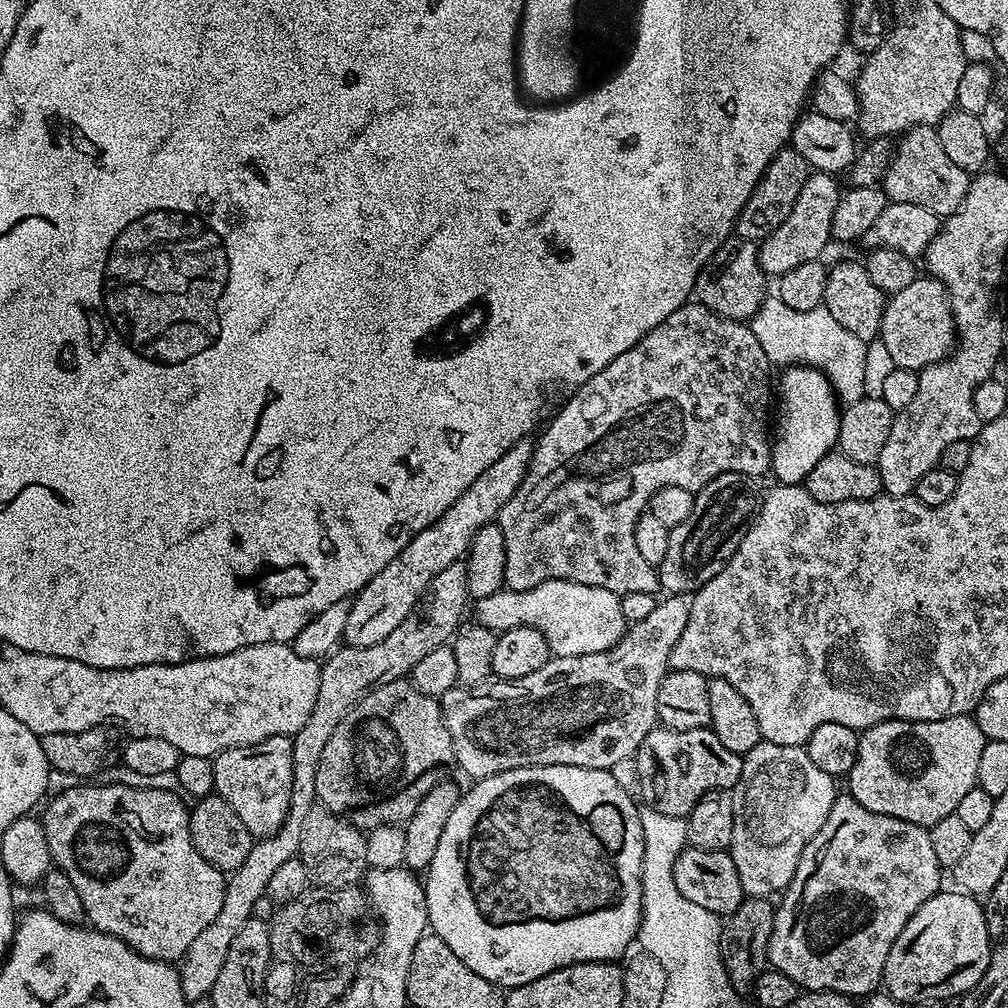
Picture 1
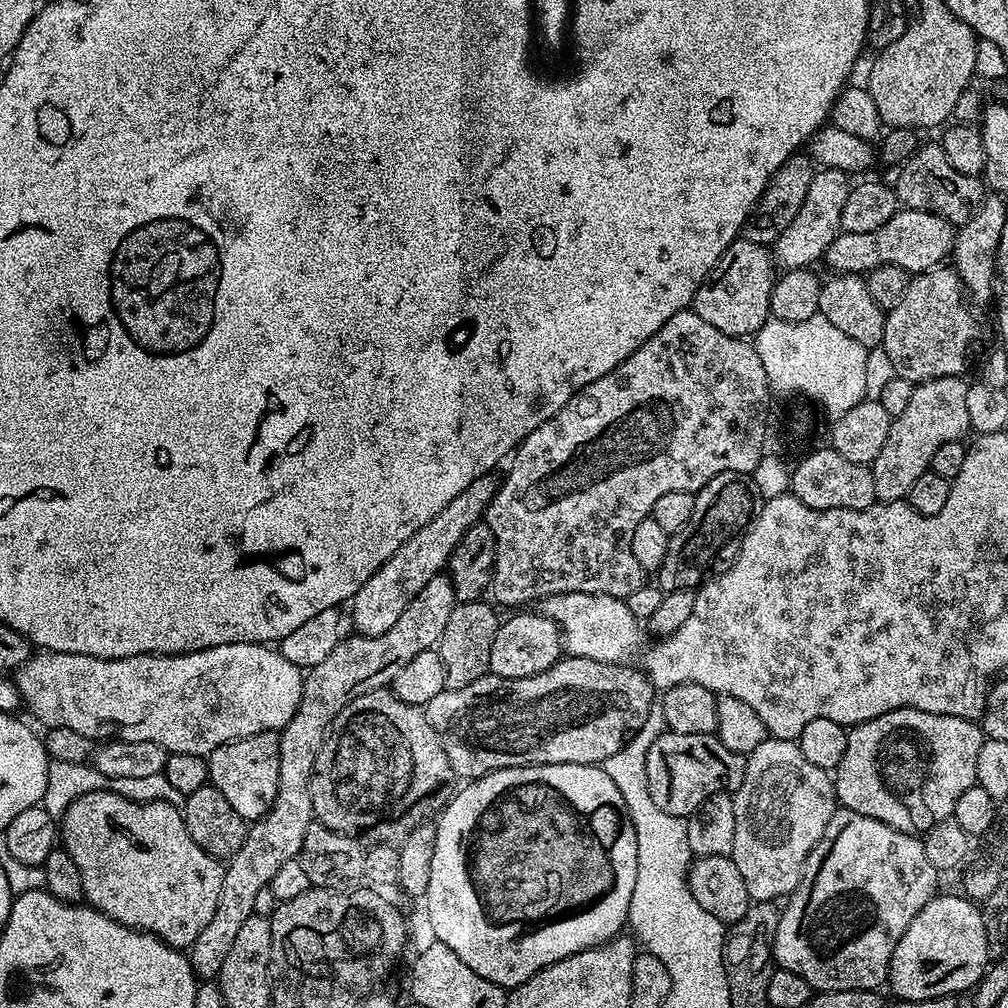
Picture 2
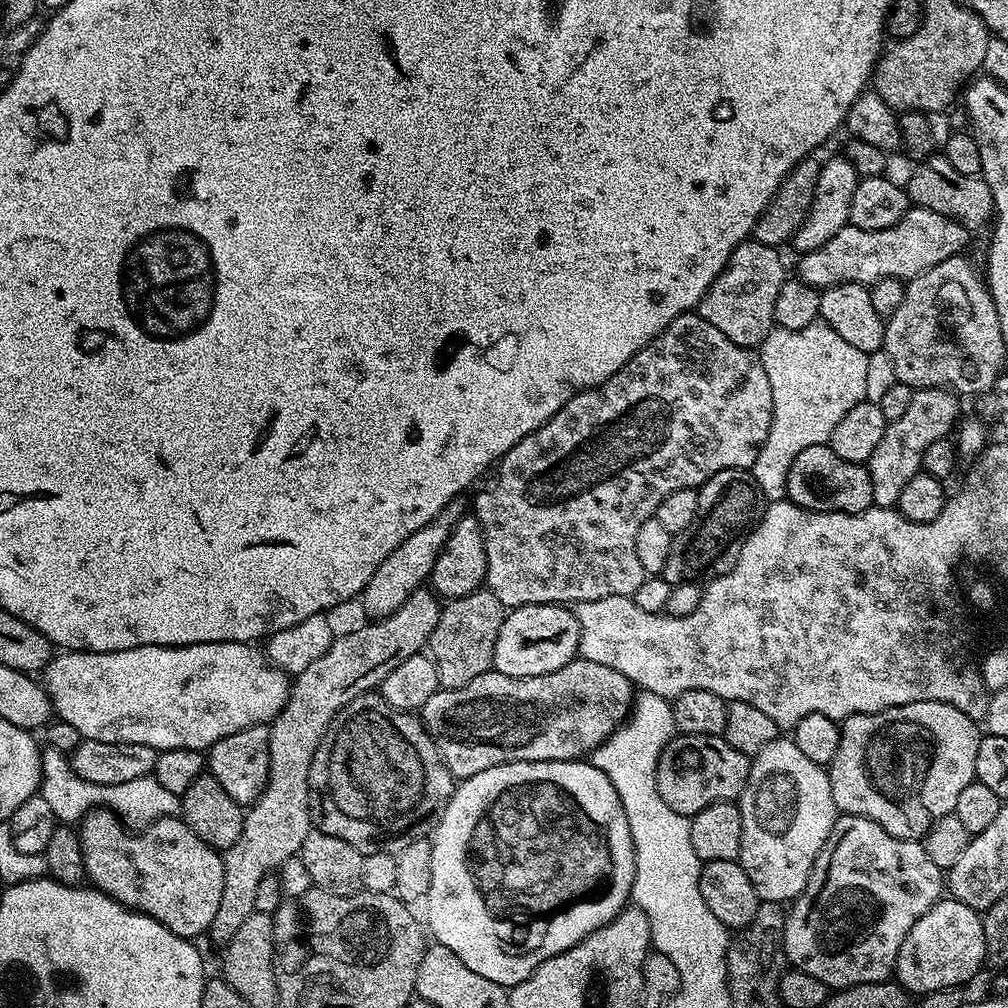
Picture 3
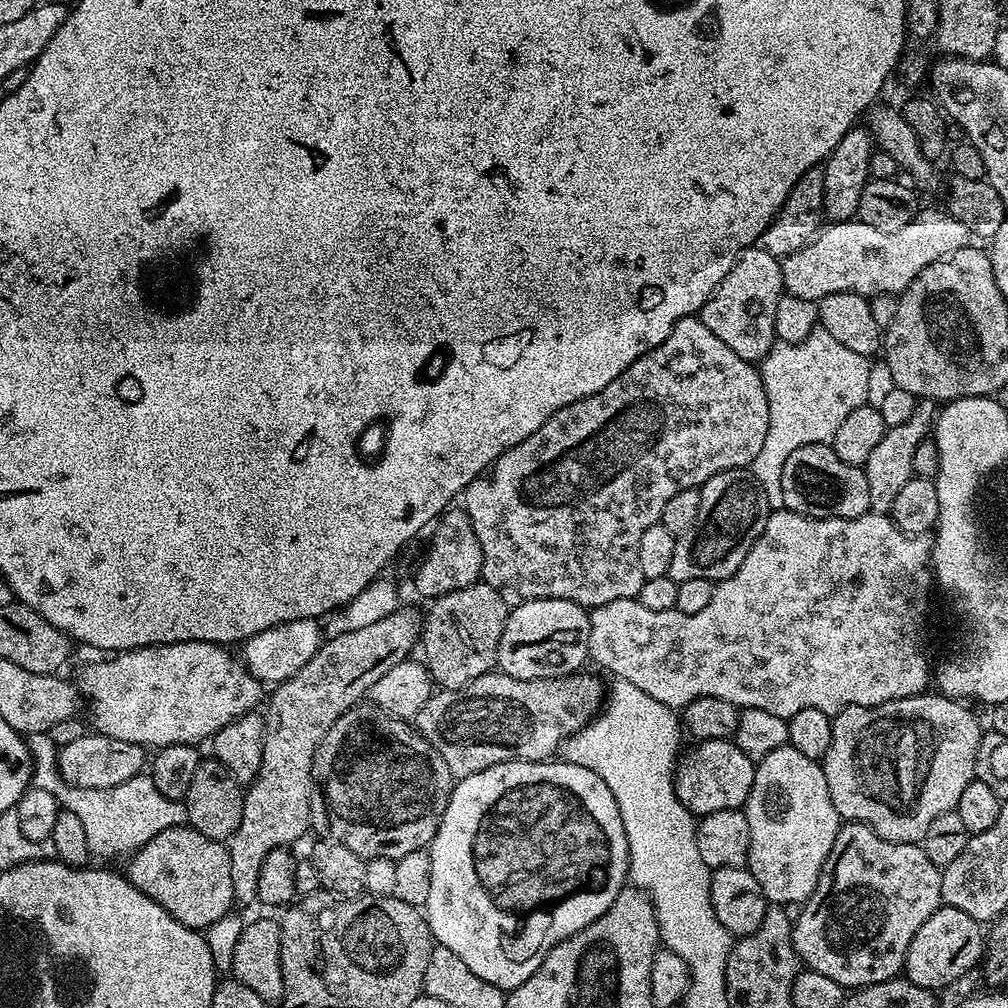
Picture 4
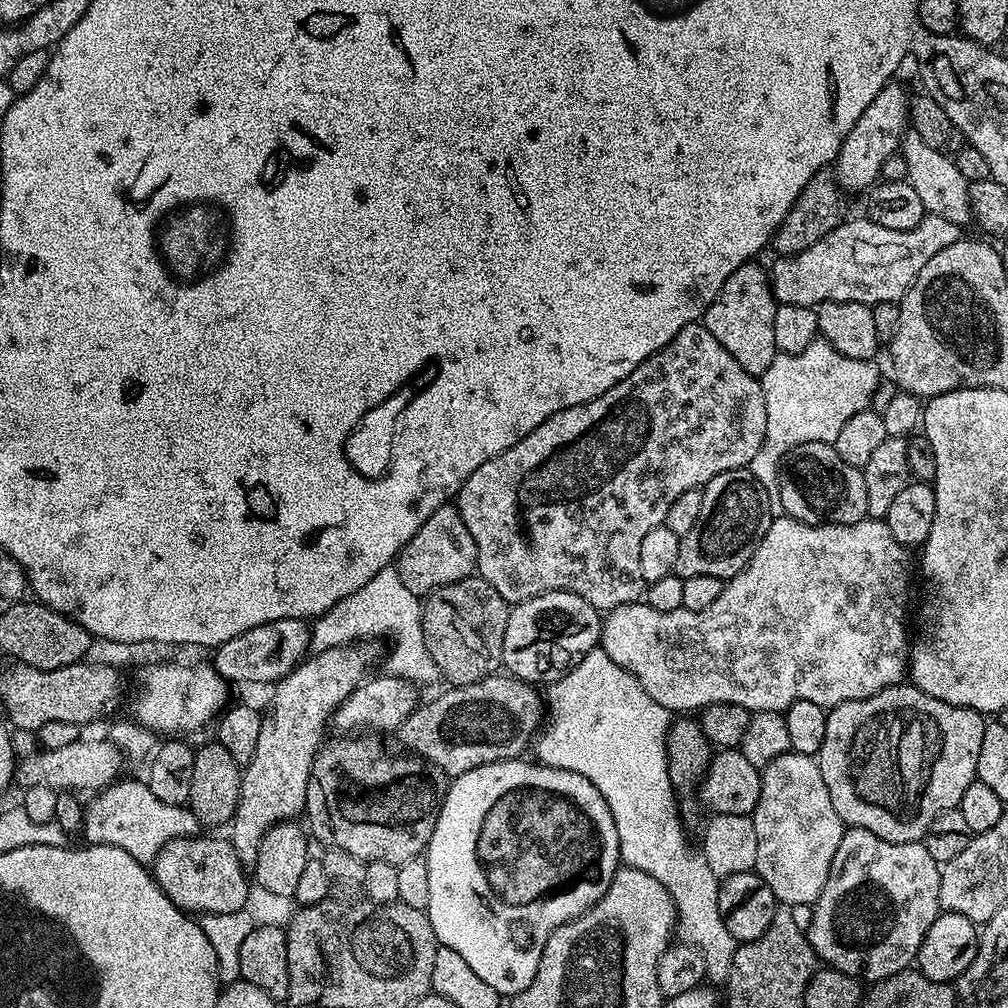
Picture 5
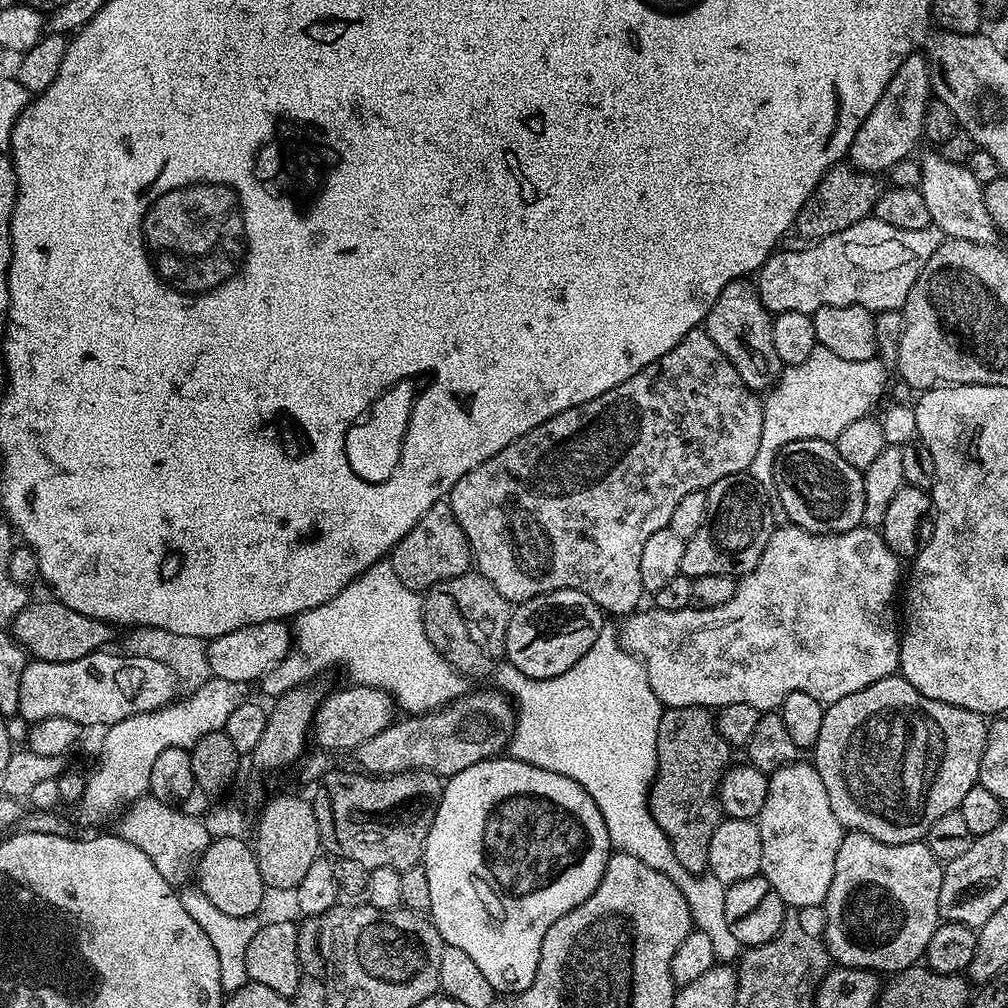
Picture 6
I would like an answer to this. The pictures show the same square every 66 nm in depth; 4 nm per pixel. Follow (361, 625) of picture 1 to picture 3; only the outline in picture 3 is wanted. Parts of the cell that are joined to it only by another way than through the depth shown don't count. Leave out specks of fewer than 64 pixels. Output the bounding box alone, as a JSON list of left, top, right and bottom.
[362,498,469,618]

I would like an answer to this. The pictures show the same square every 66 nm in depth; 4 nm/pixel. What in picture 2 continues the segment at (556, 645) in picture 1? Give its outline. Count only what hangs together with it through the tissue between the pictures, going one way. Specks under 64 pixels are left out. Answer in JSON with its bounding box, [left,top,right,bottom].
[538,592,642,664]

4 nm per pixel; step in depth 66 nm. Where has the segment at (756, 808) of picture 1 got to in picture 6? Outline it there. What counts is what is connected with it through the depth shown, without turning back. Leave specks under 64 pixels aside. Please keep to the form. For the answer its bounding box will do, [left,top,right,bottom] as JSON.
[758,763,846,910]

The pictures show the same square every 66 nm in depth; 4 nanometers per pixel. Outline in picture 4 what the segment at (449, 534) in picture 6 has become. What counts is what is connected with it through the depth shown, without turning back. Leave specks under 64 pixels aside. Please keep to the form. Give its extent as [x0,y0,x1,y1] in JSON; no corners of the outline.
[416,506,482,598]

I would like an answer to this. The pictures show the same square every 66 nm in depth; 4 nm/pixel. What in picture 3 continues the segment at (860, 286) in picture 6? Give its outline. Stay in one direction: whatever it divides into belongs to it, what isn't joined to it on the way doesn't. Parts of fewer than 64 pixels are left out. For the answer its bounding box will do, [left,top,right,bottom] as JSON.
[798,206,970,290]

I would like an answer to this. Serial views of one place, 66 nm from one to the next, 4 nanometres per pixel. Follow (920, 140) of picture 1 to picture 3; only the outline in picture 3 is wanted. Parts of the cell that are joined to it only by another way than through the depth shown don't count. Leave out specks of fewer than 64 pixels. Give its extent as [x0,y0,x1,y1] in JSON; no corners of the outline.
[906,154,994,230]

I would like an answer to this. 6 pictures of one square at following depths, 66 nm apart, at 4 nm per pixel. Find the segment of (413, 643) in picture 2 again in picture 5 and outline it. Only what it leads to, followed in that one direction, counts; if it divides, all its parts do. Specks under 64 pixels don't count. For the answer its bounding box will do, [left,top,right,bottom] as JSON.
[230,639,382,866]

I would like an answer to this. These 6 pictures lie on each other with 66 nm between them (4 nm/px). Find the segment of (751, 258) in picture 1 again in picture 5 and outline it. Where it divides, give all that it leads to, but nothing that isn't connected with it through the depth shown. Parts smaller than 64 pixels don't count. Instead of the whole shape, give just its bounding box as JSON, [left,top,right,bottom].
[702,262,778,377]

